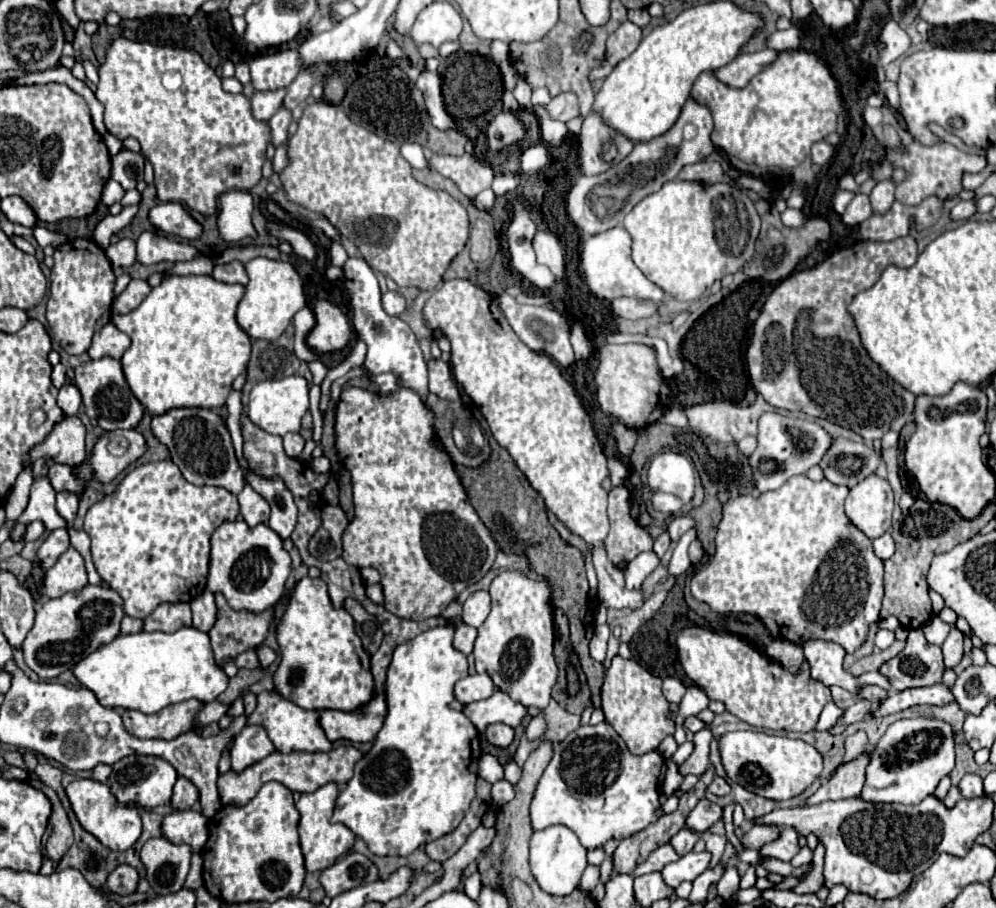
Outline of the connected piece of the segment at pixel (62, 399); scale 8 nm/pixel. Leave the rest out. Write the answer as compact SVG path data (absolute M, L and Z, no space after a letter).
M62 385L60 393L58 393L58 405L66 415L76 415L80 405L82 405L82 395L78 391L76 385Z

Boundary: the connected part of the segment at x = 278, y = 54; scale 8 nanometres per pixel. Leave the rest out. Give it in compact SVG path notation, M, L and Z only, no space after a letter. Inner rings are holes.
M282 49L268 55L254 57L250 61L252 85L256 91L274 91L278 87L288 87L302 67L302 57L298 49Z

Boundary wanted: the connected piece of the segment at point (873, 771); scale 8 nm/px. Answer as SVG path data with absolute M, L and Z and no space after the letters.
M900 719L892 723L886 733L880 737L876 747L870 753L870 763L866 767L866 781L862 793L858 795L870 803L902 803L902 805L916 805L926 795L932 795L938 781L954 769L954 735L948 723L938 719Z

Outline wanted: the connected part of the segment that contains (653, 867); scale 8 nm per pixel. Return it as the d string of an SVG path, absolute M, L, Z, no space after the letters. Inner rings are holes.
M662 845L658 849L654 849L646 861L642 861L636 869L634 869L634 875L644 875L644 873L652 873L652 871L662 871L662 867L666 863L672 863L672 861L678 861L680 855L670 847L670 845Z

